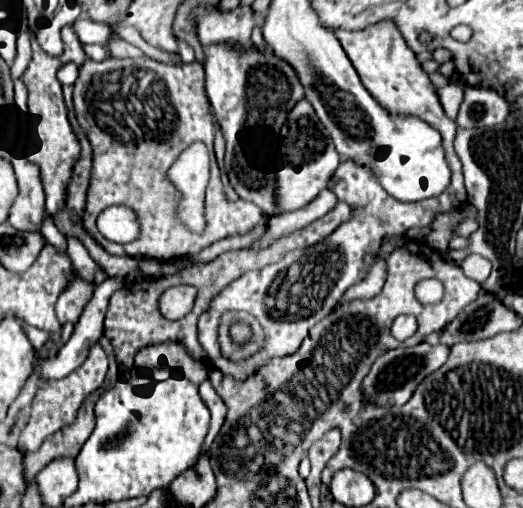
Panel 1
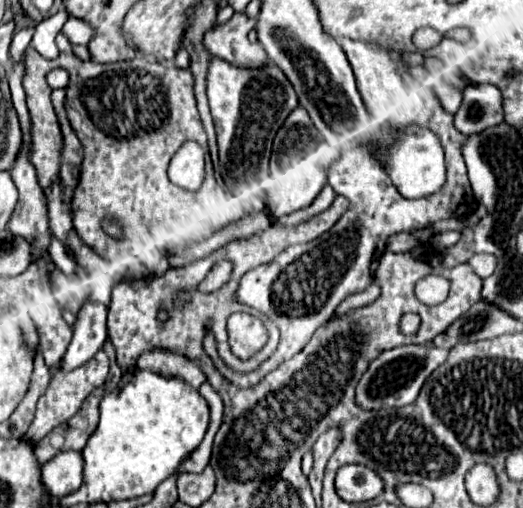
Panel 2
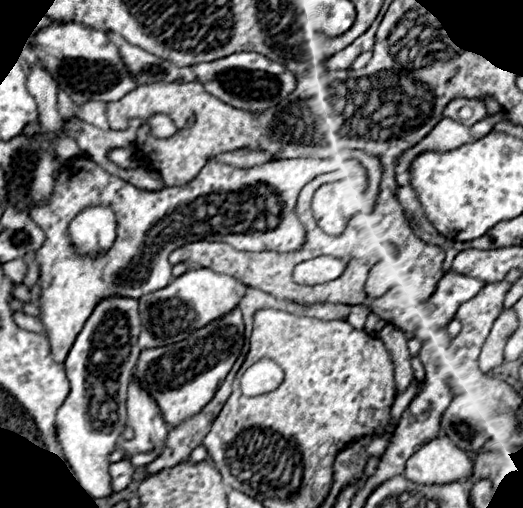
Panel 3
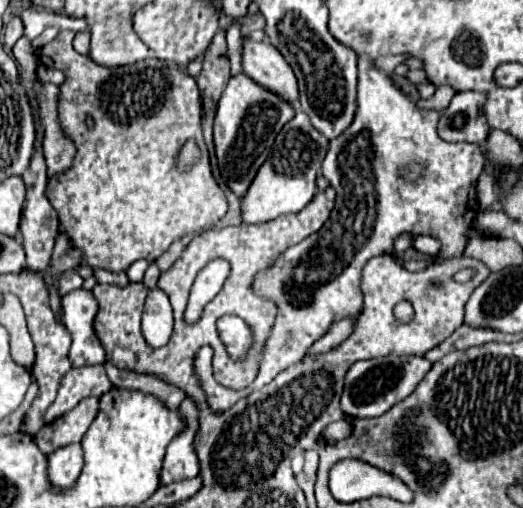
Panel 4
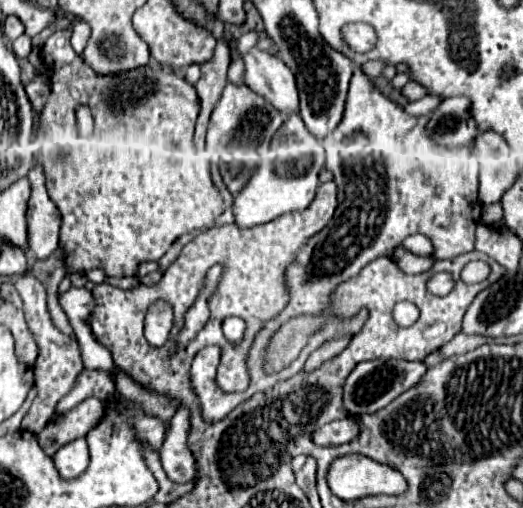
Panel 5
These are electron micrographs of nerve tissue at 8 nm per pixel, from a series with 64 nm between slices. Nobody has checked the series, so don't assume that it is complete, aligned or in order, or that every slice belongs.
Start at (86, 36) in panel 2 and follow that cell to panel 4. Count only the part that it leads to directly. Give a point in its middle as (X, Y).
(35, 21)

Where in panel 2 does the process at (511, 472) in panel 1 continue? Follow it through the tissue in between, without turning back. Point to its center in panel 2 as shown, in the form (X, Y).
(519, 467)

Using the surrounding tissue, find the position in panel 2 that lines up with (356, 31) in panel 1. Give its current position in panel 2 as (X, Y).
(352, 34)

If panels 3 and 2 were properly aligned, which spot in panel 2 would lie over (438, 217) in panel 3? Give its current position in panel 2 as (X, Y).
(146, 388)

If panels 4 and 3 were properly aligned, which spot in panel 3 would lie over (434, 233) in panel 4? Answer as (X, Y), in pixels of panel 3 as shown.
(116, 167)

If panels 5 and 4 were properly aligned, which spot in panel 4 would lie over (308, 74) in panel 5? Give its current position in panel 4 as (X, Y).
(312, 74)

